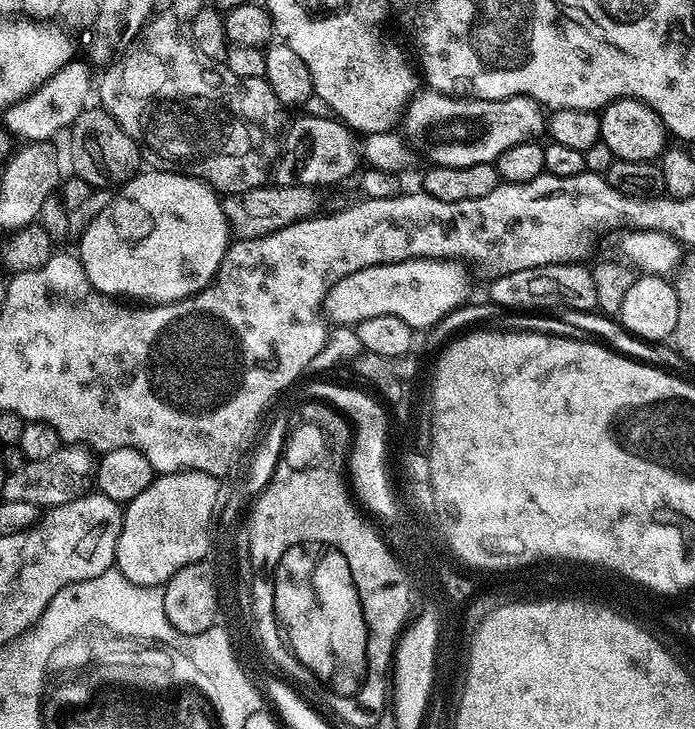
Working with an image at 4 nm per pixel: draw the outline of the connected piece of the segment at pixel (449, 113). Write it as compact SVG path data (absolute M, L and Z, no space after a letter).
M431 90L417 91L402 113L402 136L413 144L432 166L478 166L490 164L502 150L518 142L536 140L545 131L546 112L528 96L511 96L505 100L478 100L447 96Z

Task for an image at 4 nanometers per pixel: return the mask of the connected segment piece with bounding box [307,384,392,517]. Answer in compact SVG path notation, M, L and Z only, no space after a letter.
M312 384L308 388L307 395L339 408L354 429L350 445L352 457L348 460L348 468L352 471L350 484L354 489L355 499L365 509L368 507L373 517L376 517L379 512L392 512L392 496L388 496L388 484L384 484L384 451L390 447L390 441L388 441L390 416L385 405L375 395L367 396L356 388L343 388L340 384Z

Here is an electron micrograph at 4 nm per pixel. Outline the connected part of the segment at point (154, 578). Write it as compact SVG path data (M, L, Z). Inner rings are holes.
M169 472L153 479L152 485L124 508L122 530L118 534L115 567L130 582L138 586L163 586L170 577L191 564L199 564L208 552L208 531L212 528L212 515L216 512L216 499L221 499L221 481L205 472Z

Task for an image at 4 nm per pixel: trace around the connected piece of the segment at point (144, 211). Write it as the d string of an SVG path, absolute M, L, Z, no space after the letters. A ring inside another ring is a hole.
M144 170L126 181L113 195L110 206L106 206L106 210L79 233L78 255L80 265L86 270L86 278L104 295L143 302L148 306L176 304L207 288L215 280L216 271L228 253L228 236L230 225L221 197L205 180L195 180L181 172Z

